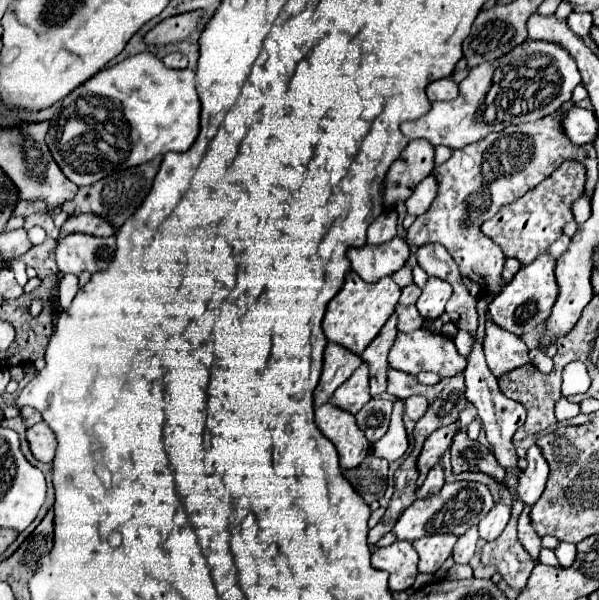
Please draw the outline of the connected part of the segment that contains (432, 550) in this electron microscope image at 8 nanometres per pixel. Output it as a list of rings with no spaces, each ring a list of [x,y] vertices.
[[[432,534],[426,538],[418,538],[414,542],[414,548],[420,554],[418,570],[434,574],[446,562],[446,558],[452,554],[454,544],[456,544],[454,534]]]

